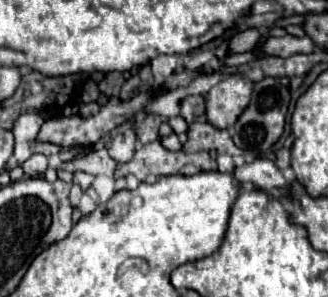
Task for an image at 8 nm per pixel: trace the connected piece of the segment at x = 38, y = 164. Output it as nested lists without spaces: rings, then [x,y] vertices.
[[[31,155],[23,165],[25,177],[41,177],[47,169],[47,157],[45,155]]]

